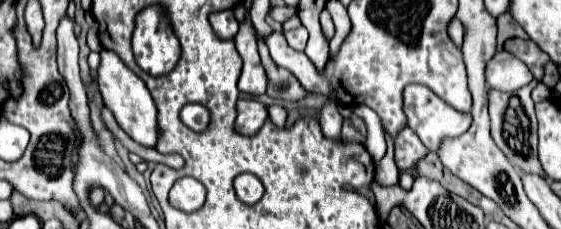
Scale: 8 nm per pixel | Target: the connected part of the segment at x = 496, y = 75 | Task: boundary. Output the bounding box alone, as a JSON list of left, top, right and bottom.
[485,50,533,92]

